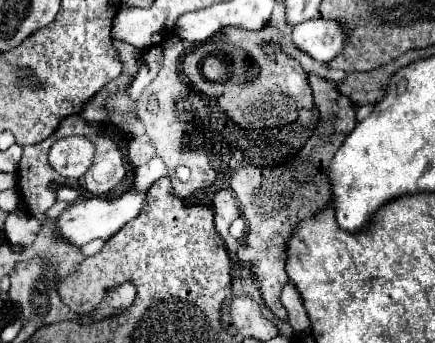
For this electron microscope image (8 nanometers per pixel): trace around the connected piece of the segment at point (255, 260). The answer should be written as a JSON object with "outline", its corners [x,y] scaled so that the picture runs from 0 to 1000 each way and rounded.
{"outline":[[[710,219],[710,248],[720,259],[720,300],[733,318],[733,359],[710,411],[678,458],[637,487],[559,487],[540,499],[526,539],[549,586],[554,627],[572,656],[563,708],[549,726],[549,749],[559,749],[563,767],[586,773],[600,866],[637,930],[660,930],[660,913],[641,883],[646,843],[651,831],[660,831],[660,796],[651,773],[660,697],[678,673],[678,650],[687,650],[687,638],[720,633],[752,598],[752,586],[761,586],[761,557],[752,551],[752,481],[761,475],[770,434],[789,423],[798,388],[807,388],[821,359],[816,306],[807,306],[798,283],[779,277],[770,242],[756,242],[752,230],[738,230],[729,219]]]}

